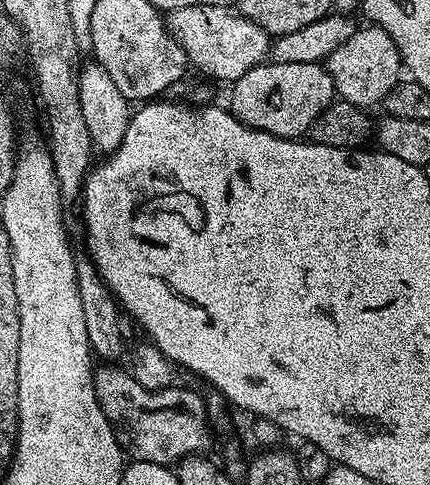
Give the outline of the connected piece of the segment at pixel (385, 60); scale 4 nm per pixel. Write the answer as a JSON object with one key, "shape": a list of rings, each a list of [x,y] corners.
{"shape":[[[358,27],[357,32],[335,49],[327,59],[327,67],[333,79],[334,93],[340,99],[351,102],[356,108],[366,110],[372,109],[372,104],[380,105],[385,95],[403,76],[401,55],[395,42],[382,28],[368,27]]]}

